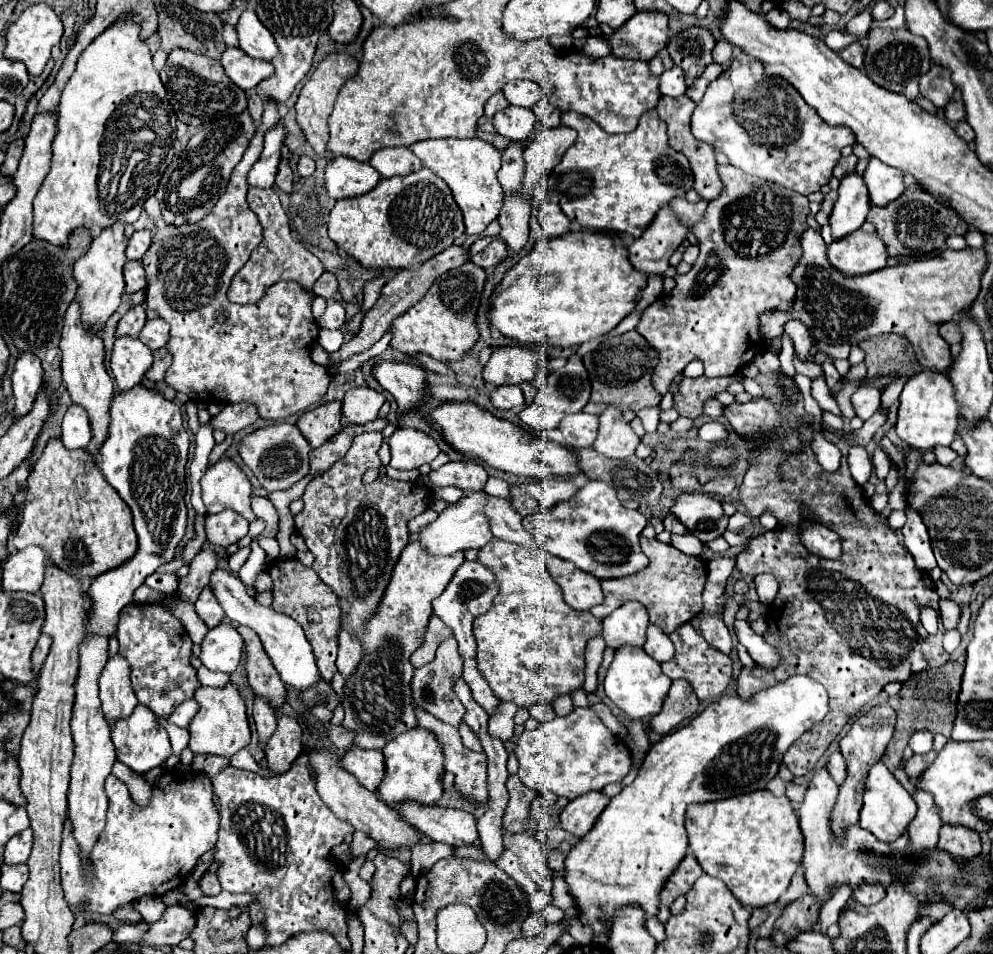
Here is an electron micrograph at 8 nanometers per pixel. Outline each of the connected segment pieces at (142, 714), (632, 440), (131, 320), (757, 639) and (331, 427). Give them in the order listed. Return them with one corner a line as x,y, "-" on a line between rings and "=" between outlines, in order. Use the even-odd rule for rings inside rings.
142,704
136,706
136,710
132,712
130,718
118,720
114,724
112,740
114,740
114,746
116,746
116,758
138,774
144,774
152,768
164,766
164,762
172,756
172,746
170,746
168,732
158,724
158,718
154,716
154,712
150,712
=
610,406
600,414
598,438
592,448
608,458
628,458
634,454
640,444
640,436
630,428
630,422
624,420
622,410
=
138,304
132,310
128,310
128,314
124,314
120,318
118,328
116,328
116,336
128,334
132,338
138,338
144,324
146,324
146,308
144,308
144,304
=
736,620
734,630
738,636
738,642
746,646
748,654
752,656
752,660
758,666
764,666
770,670
770,668
776,668
776,664
780,664
780,650
776,650
776,646
768,644
764,640
764,636
758,636
754,630
750,630
748,622
=
328,402
314,410
308,410
300,416
296,426
300,428
300,432
304,434
304,438
308,440
308,444
312,448
322,446
324,442
328,442
334,434
338,434
342,430
340,408
342,408
340,402

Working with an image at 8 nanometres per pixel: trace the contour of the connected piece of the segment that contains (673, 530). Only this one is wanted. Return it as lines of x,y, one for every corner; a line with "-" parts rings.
666,512
666,514
664,514
664,528
666,528
666,532
670,532
670,534
690,534
688,528
686,528
676,516
672,516
672,512

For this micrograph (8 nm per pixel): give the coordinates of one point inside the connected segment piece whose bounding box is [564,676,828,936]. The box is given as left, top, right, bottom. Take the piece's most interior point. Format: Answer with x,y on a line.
734,746

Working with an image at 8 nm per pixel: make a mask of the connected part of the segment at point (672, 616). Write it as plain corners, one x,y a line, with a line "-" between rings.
640,538
642,552
650,558
650,564
640,570
638,574
630,574
624,578
610,578
602,580
604,590
604,602
600,606
594,606
590,612
602,620
612,610
622,606
628,600
644,602
650,614
650,622
660,626
666,634
676,630
680,624
690,622
694,616
702,612
702,592
706,584
706,562
700,556
688,556
680,550
676,550
672,544
664,544
658,538

